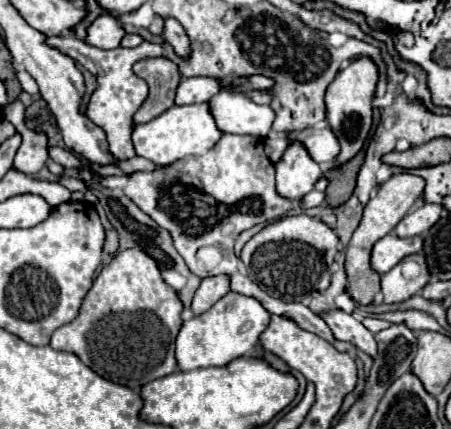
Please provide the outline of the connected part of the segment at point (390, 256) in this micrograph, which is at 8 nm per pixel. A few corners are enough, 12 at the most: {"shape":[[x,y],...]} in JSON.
{"shape":[[420,236],[380,238],[370,256],[372,270],[382,276],[402,258],[418,254]]}

